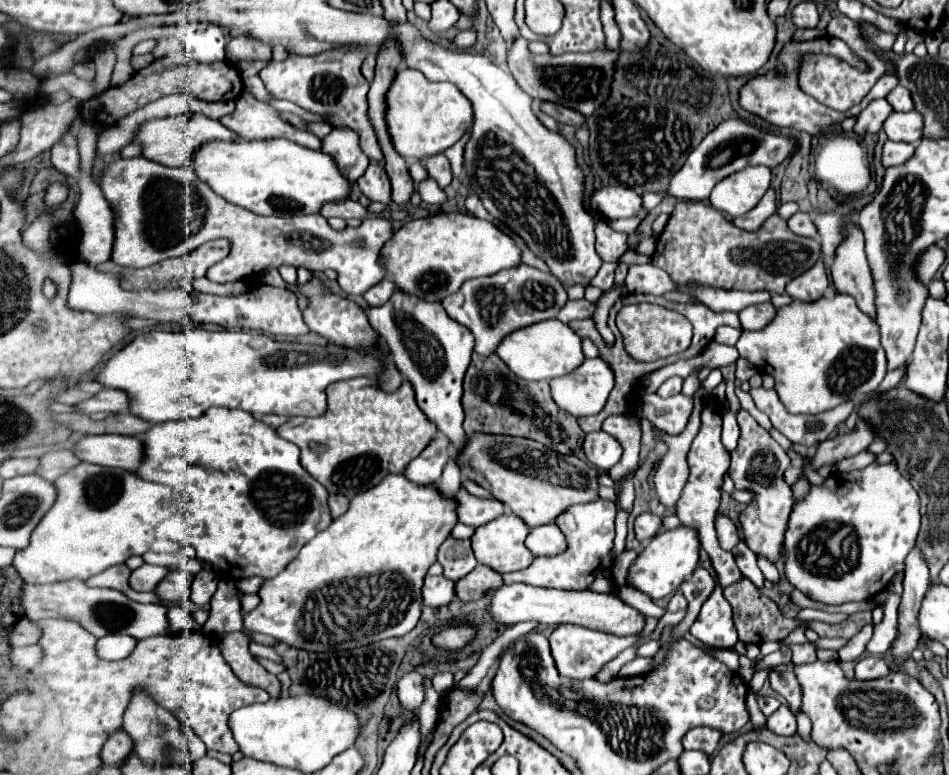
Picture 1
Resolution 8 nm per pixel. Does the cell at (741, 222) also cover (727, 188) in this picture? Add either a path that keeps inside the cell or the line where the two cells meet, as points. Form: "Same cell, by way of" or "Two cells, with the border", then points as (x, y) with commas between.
Two cells, with the border (731, 218), (745, 215), (748, 211), (751, 211), (768, 192), (768, 189), (771, 189)

